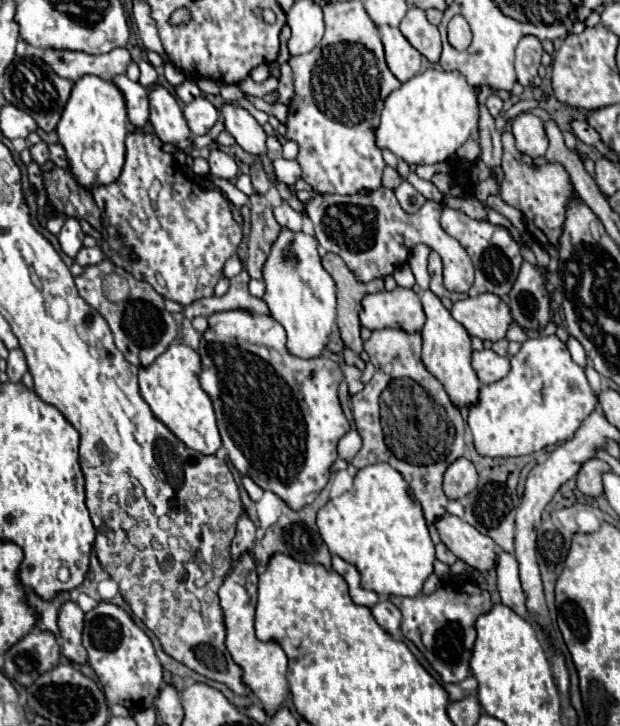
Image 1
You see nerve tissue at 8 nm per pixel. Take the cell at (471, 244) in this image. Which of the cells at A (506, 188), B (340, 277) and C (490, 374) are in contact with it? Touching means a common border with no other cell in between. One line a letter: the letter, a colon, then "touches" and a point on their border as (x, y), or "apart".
A: apart
B: apart
C: apart

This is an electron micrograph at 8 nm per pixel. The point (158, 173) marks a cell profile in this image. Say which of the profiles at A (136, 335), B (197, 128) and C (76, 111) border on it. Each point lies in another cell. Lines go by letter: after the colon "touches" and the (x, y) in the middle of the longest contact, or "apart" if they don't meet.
A: touches (147, 283)
B: apart
C: touches (120, 169)

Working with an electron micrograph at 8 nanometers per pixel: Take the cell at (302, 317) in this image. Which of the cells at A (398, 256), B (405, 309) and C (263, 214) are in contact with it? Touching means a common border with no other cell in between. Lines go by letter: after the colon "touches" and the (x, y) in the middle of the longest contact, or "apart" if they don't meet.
A: touches (316, 241)
B: apart
C: touches (268, 253)

